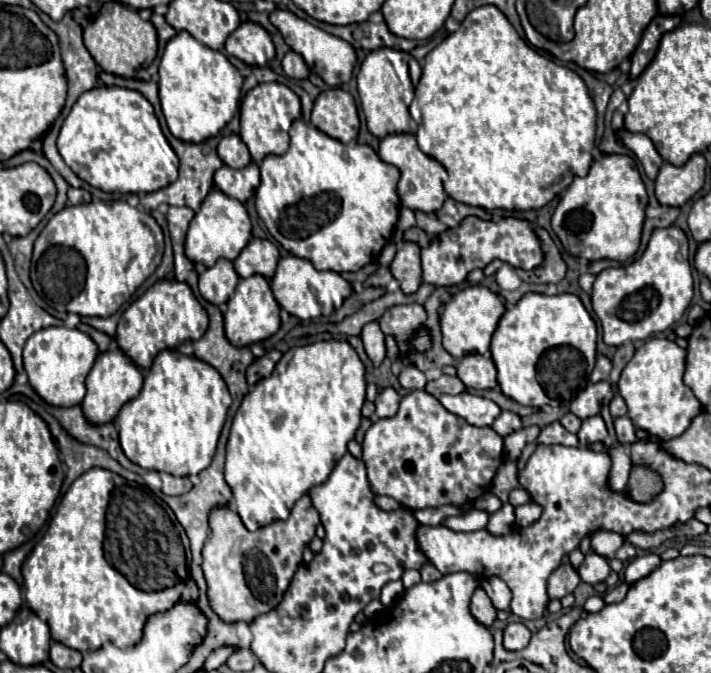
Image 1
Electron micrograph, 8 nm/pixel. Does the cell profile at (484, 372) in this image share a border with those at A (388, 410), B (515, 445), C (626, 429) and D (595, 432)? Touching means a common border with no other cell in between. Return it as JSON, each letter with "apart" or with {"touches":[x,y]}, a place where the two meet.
{"A":"apart","B":"apart","C":"apart","D":"apart"}

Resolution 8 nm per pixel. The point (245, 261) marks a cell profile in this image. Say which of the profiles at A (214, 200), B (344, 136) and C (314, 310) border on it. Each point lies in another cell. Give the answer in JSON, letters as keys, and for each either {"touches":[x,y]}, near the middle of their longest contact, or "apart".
{"A":{"touches":[242,249]},"B":"apart","C":{"touches":[275,268]}}

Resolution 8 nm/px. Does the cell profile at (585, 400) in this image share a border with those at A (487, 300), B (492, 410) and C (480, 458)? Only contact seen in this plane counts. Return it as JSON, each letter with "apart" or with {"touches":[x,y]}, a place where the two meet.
{"A":"apart","B":"apart","C":"apart"}

